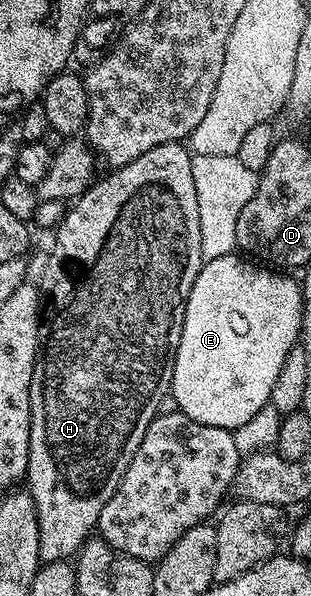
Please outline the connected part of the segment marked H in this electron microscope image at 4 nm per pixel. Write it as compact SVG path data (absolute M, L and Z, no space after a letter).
M181 142L159 144L159 148L151 148L151 152L143 152L126 166L118 166L106 178L98 177L89 189L66 209L65 217L55 230L57 239L51 245L46 276L40 283L41 312L43 317L37 327L37 359L33 365L33 379L29 389L29 468L27 471L27 489L37 509L39 520L39 556L42 563L64 562L72 559L94 533L103 508L107 508L107 500L115 496L115 488L119 488L119 480L123 480L123 472L127 472L127 464L131 464L131 456L139 452L139 444L143 444L143 436L147 436L147 428L151 420L162 413L161 406L170 397L173 388L173 365L179 348L179 340L183 336L183 320L187 300L191 296L191 288L195 284L195 276L199 276L203 259L201 241L199 240L199 200L195 200L195 176L191 176L193 154L188 145Z

